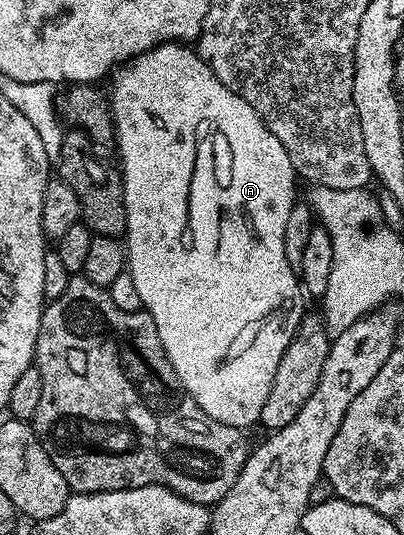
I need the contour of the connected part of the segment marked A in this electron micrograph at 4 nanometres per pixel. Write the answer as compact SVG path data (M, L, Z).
M165 41L131 63L117 68L111 81L110 112L114 122L114 146L120 152L118 169L122 174L128 224L126 271L134 279L134 288L138 290L141 306L154 319L158 335L162 339L162 347L178 379L184 384L184 389L194 399L196 408L218 423L247 430L248 425L255 426L259 422L262 403L266 403L266 395L270 395L270 383L274 383L274 371L278 371L278 363L286 347L290 347L290 339L294 339L300 320L306 312L305 294L299 288L287 293L288 285L295 286L298 281L297 270L286 259L284 246L286 219L290 219L290 211L298 201L297 171L290 163L290 155L286 155L286 147L278 143L278 135L274 135L274 131L266 127L258 111L254 111L254 107L250 107L250 103L242 99L242 95L230 91L230 87L226 87L226 83L222 83L222 79L214 75L214 71L199 52L187 44Z

